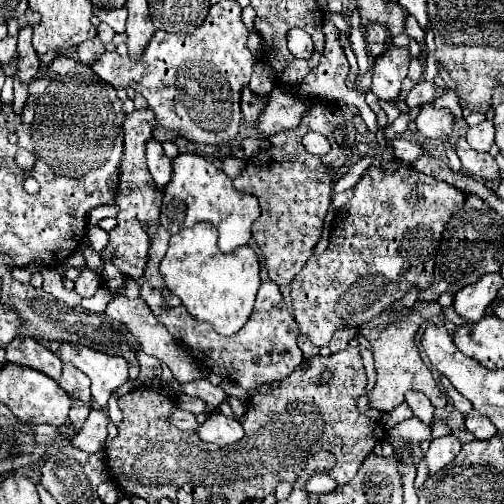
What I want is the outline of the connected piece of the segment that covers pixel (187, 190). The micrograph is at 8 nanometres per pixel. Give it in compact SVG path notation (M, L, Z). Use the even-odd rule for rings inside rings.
M179 153L173 159L173 179L163 189L163 203L159 221L169 233L179 233L185 227L193 227L199 221L209 221L219 231L219 249L231 253L233 249L249 243L251 223L259 217L261 209L255 197L237 191L233 181L217 169L211 161L195 153Z

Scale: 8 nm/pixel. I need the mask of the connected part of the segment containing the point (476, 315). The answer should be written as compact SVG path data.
M491 273L481 277L477 283L463 287L453 297L453 309L455 313L465 321L479 321L485 313L485 309L491 305L491 301L497 297L499 289L503 287L501 273Z

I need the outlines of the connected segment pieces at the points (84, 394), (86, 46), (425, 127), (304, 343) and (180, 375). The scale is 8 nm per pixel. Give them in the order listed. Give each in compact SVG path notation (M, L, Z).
M63 363L63 375L59 379L59 385L73 397L83 403L91 403L91 391L89 391L89 379L85 373L75 369L69 363Z
M93 37L93 39L89 39L89 41L85 41L85 43L81 43L81 45L77 47L77 57L79 57L81 63L91 65L93 61L97 61L99 53L103 53L103 51L105 51L103 43L101 43L97 37Z
M423 105L415 119L417 131L429 139L443 139L453 131L453 113L449 109L435 109L433 105Z
M299 335L299 337L297 337L297 345L299 345L299 349L303 351L303 357L305 357L305 359L313 359L315 355L319 355L319 347L315 347L305 335Z
M117 295L105 309L105 313L117 321L123 321L129 331L139 339L141 349L146 354L151 355L160 361L162 361L171 370L173 377L179 381L179 383L187 383L187 381L193 381L193 379L199 379L199 377L205 377L207 375L207 369L197 361L182 347L180 347L171 333L149 313L147 305L143 301L131 301L123 295Z

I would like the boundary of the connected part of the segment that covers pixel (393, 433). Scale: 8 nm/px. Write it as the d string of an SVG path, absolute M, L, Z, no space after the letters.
M411 417L403 423L399 423L397 427L387 431L387 439L391 441L391 445L395 447L395 451L401 455L405 451L405 445L419 445L425 439L431 439L431 427L423 425L419 419Z

